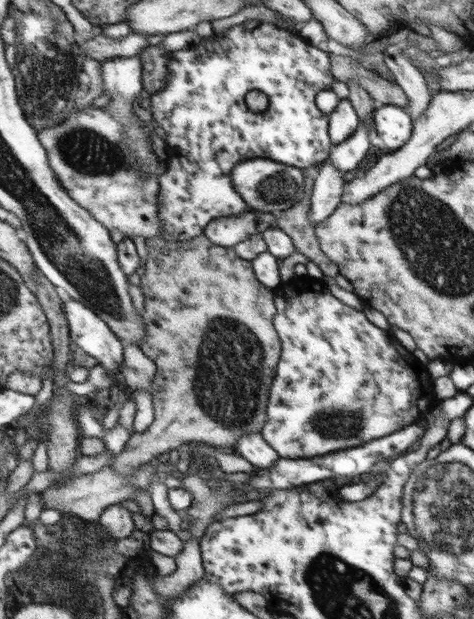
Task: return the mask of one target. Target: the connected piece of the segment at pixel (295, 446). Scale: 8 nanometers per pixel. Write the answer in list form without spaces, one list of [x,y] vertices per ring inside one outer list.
[[[291,276],[290,282],[281,282],[276,287],[278,290],[278,319],[273,319],[273,323],[278,323],[278,335],[282,335],[281,339],[281,356],[282,363],[278,362],[278,383],[273,383],[270,389],[270,399],[268,407],[268,418],[266,419],[265,427],[262,427],[261,437],[278,453],[279,458],[285,459],[311,459],[318,458],[322,455],[334,454],[341,450],[348,450],[354,447],[374,442],[376,439],[386,438],[388,435],[396,434],[403,427],[407,427],[414,422],[418,422],[424,413],[428,413],[437,403],[436,393],[432,389],[430,383],[430,371],[433,369],[420,363],[418,367],[418,359],[406,351],[396,339],[390,341],[390,337],[386,335],[386,331],[378,329],[376,325],[372,325],[364,313],[344,303],[340,303],[330,291],[328,287],[314,278],[314,289],[306,291],[306,285],[302,285],[304,281],[298,281],[297,277]]]

